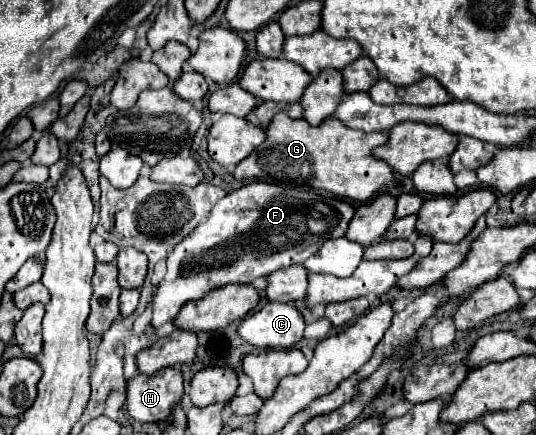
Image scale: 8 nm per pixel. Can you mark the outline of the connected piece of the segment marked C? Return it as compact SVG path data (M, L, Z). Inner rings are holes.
M266 303L240 323L238 333L262 349L286 349L302 341L304 329L304 317L294 303Z

